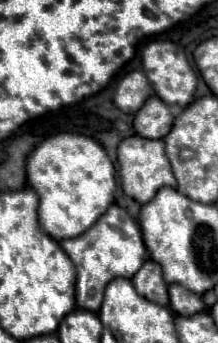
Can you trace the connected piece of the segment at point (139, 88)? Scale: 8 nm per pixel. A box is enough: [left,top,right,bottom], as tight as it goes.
[113,70,153,114]

